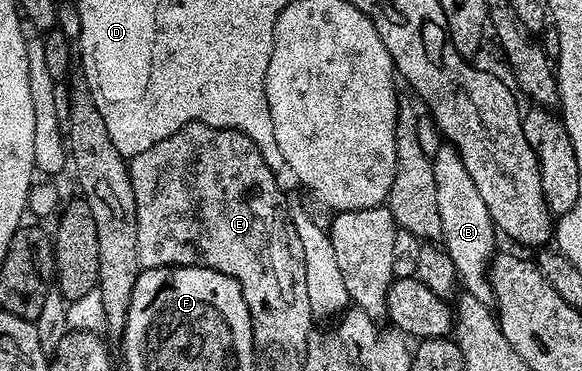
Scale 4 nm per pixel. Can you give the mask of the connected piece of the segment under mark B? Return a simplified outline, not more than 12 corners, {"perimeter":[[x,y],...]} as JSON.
{"perimeter":[[461,155],[433,158],[441,244],[462,288],[493,298],[497,230]]}

